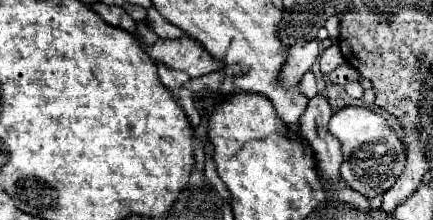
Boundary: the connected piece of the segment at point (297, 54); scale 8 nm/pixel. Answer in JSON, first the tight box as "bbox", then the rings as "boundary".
{"bbox":[280,27,328,87],"boundary":[[[322,27],[318,31],[318,39],[310,41],[310,43],[296,43],[288,49],[288,57],[286,57],[286,65],[282,65],[282,73],[280,73],[280,85],[282,87],[294,87],[302,75],[312,67],[312,63],[318,59],[320,55],[320,41],[328,37],[328,31]]]}

